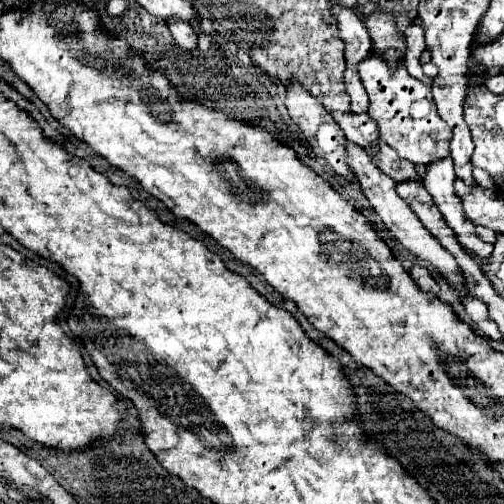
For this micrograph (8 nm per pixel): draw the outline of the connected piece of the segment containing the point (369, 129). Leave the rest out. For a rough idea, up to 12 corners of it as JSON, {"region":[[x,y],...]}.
{"region":[[335,113],[347,141],[373,149],[377,123],[367,113]]}

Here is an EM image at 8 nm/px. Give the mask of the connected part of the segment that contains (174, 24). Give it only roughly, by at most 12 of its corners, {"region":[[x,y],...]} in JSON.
{"region":[[167,19],[181,49],[195,49],[197,35],[187,21]]}

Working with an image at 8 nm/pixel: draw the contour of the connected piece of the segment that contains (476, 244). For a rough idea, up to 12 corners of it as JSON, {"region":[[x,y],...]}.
{"region":[[451,157],[431,163],[423,185],[459,243],[487,261],[493,245],[477,237],[455,195]]}

